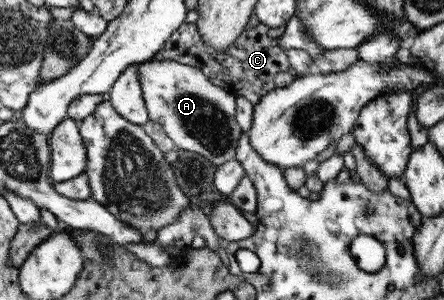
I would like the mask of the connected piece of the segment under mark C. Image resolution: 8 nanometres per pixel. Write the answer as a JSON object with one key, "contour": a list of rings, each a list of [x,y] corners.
{"contour":[[[183,22],[176,31],[171,33],[163,49],[155,52],[152,61],[170,60],[180,62],[182,65],[189,65],[205,73],[209,83],[225,89],[225,92],[232,94],[235,98],[243,97],[255,105],[269,91],[274,88],[273,78],[279,72],[290,73],[285,52],[277,45],[277,38],[271,39],[267,35],[267,25],[258,22],[255,27],[247,27],[239,33],[239,37],[229,45],[229,49],[213,51],[211,47],[203,49],[201,37],[195,29],[196,23]]]}

